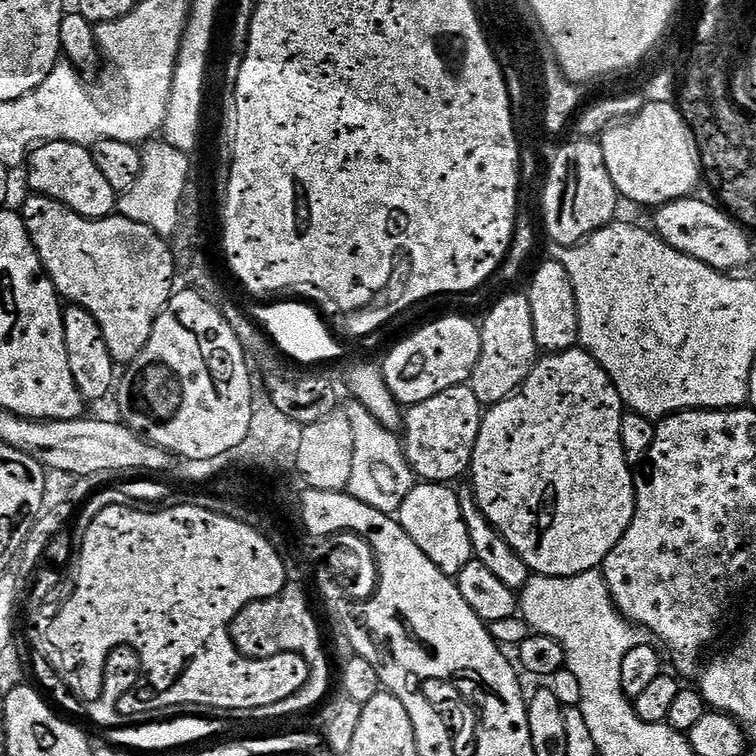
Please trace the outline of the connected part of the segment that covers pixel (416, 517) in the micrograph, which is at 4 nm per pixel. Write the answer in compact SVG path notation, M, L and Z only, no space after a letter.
M416 482L401 504L398 519L402 530L414 538L414 546L418 546L418 550L422 550L442 574L455 578L474 557L460 497L457 489L452 488L455 487L444 482Z

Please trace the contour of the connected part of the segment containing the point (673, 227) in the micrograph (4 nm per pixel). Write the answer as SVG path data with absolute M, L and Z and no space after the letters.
M697 198L675 200L661 204L655 209L656 225L654 231L661 240L666 241L674 250L715 268L725 274L736 274L752 260L752 240L743 224L733 218L723 207L715 203L707 204Z

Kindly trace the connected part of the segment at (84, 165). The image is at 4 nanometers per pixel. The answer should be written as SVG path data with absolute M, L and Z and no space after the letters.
M49 140L32 149L27 161L28 184L38 196L49 196L72 212L91 220L105 220L118 208L118 193L106 182L91 151L85 145Z

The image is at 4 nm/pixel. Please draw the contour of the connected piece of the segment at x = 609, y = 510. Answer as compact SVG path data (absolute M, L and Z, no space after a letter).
M579 346L537 359L531 374L525 378L519 389L502 402L491 405L483 413L470 469L470 477L472 476L473 482L476 483L474 495L485 518L503 534L506 542L510 542L510 546L520 555L522 562L526 562L529 573L537 576L577 576L583 572L595 572L603 565L610 550L618 546L622 534L626 534L636 509L636 486L633 469L622 450L624 415L626 415L626 405L620 399L616 387L612 385L612 379L606 374L606 370L602 370L600 363Z

